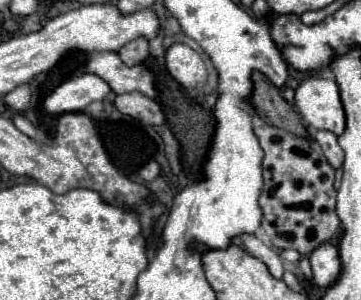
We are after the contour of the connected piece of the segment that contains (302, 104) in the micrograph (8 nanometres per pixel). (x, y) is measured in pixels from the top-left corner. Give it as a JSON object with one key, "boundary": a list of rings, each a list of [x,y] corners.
{"boundary":[[[307,77],[295,91],[295,107],[309,127],[343,135],[345,111],[333,77]]]}

